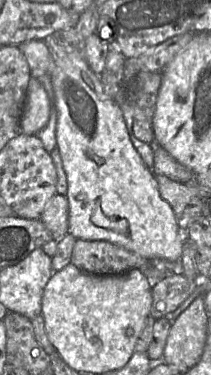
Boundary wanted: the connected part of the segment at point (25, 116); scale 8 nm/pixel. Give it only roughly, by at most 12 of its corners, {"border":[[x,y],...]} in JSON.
{"border":[[31,76],[19,132],[37,135],[50,110],[45,88]]}

